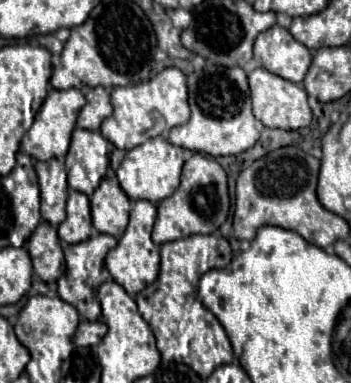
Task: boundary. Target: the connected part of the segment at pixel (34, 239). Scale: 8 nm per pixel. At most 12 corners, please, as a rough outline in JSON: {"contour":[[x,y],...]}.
{"contour":[[40,222],[28,240],[34,272],[56,282],[64,252],[54,226]]}

